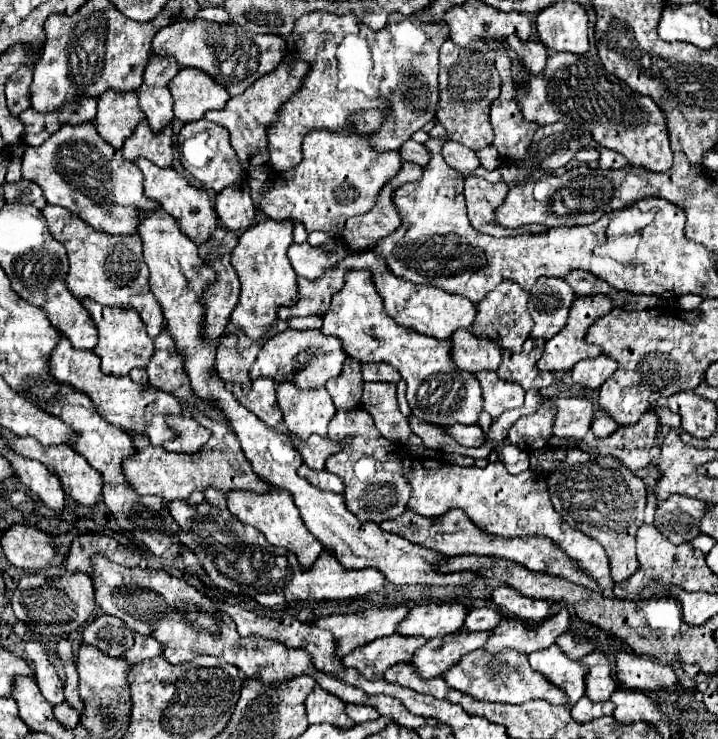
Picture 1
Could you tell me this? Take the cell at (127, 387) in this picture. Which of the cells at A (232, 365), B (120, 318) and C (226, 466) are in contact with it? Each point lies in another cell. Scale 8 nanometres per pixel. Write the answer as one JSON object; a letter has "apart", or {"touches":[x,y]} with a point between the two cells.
{"A":"apart","B":{"touches":[102,371]},"C":{"touches":[147,437]}}

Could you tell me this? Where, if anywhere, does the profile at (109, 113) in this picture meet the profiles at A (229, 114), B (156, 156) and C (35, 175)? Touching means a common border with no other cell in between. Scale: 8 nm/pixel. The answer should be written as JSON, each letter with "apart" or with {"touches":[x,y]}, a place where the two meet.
{"A":"apart","B":{"touches":[131,132]},"C":{"touches":[103,138]}}

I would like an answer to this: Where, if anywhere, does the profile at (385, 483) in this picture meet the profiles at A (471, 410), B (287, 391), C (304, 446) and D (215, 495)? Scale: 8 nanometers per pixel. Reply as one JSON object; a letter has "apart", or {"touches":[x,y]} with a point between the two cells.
{"A":"apart","B":{"touches":[329,422]},"C":{"touches":[335,452]},"D":"apart"}

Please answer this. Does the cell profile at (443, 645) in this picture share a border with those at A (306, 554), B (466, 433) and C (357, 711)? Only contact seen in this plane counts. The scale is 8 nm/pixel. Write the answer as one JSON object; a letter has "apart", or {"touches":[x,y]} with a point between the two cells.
{"A":"apart","B":"apart","C":"apart"}

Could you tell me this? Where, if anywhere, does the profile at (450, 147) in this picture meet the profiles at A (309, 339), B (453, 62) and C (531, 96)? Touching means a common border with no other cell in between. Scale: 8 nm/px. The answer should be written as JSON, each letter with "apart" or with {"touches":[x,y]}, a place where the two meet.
{"A":"apart","B":{"touches":[465,145]},"C":"apart"}

